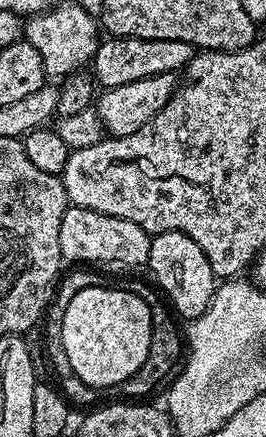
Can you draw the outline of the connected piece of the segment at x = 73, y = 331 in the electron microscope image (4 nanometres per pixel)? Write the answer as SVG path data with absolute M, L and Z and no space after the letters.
M90 285L79 293L74 293L66 301L66 310L62 316L60 332L62 346L66 352L68 368L79 377L83 386L94 389L110 389L121 387L128 378L140 371L140 367L148 359L148 351L152 343L152 315L150 304L140 292L129 293L126 289L109 289L106 285Z

